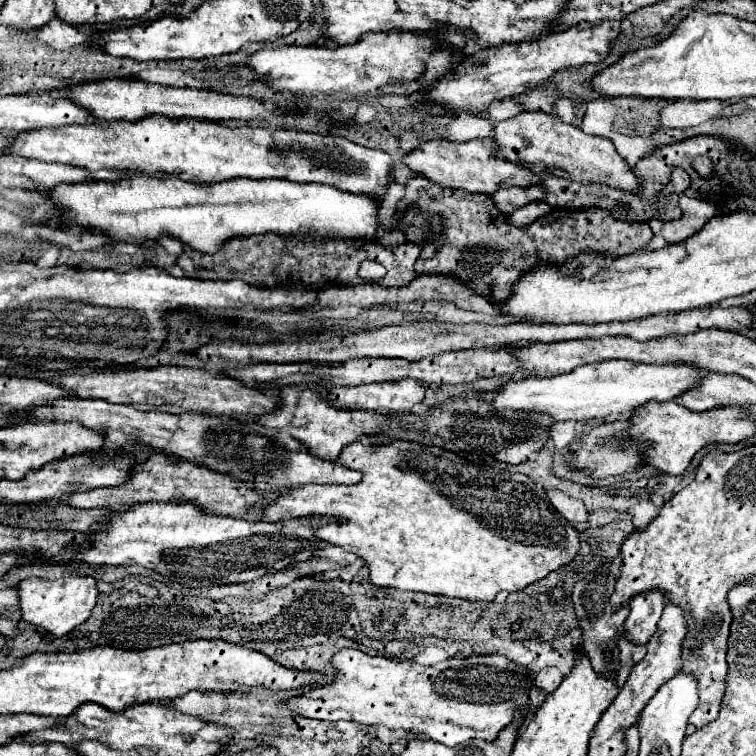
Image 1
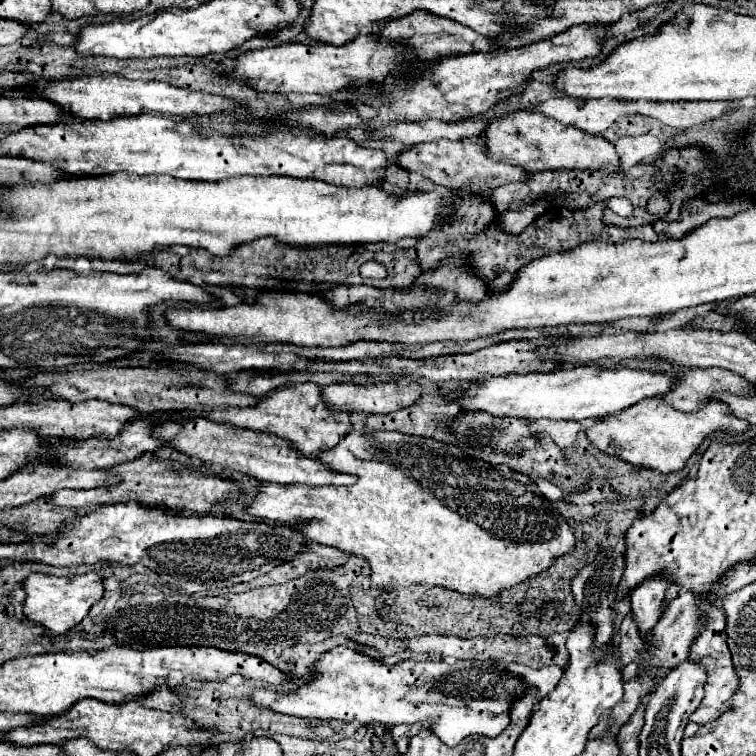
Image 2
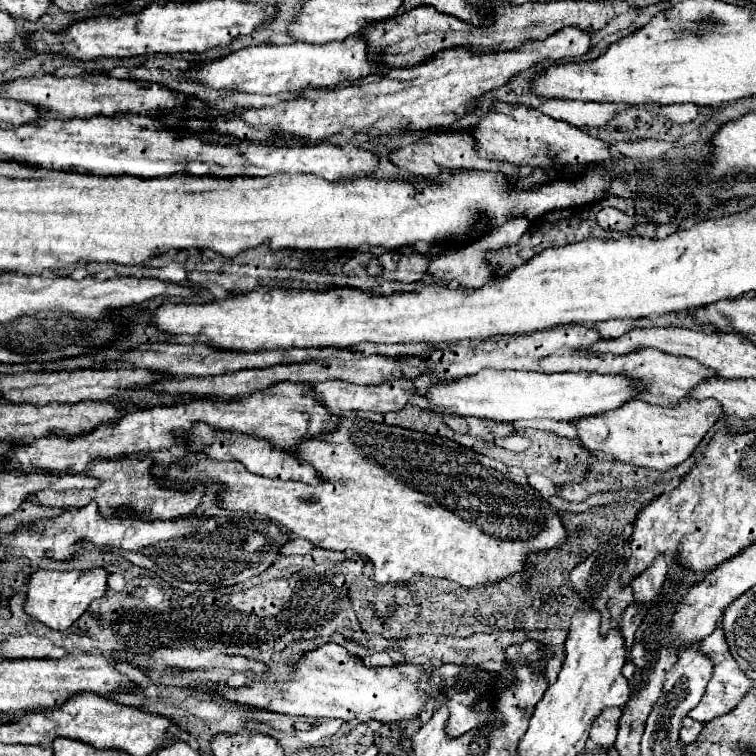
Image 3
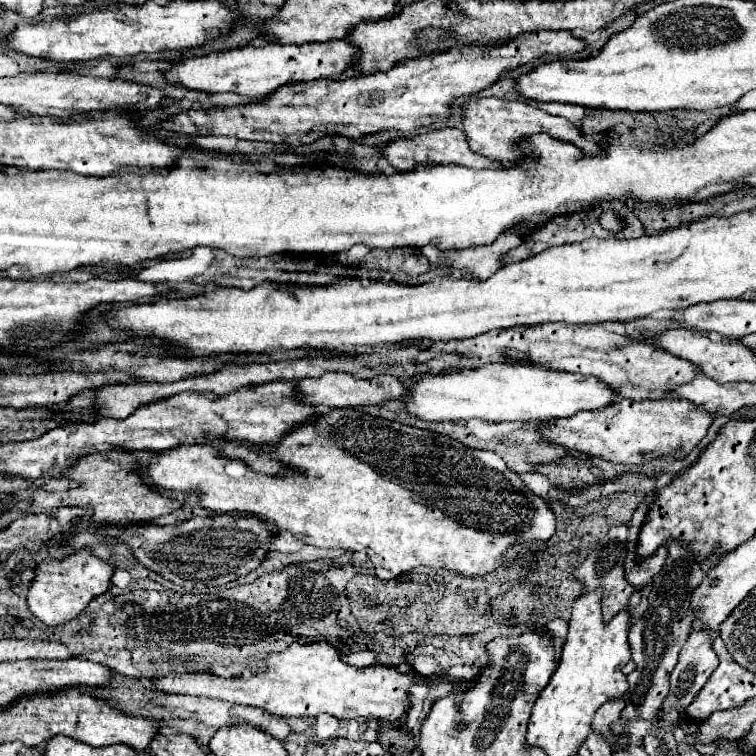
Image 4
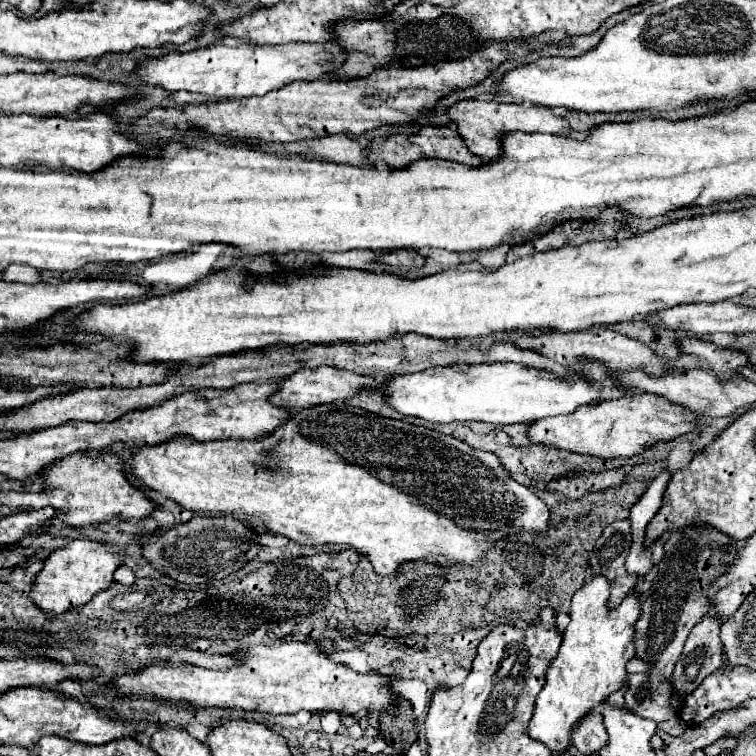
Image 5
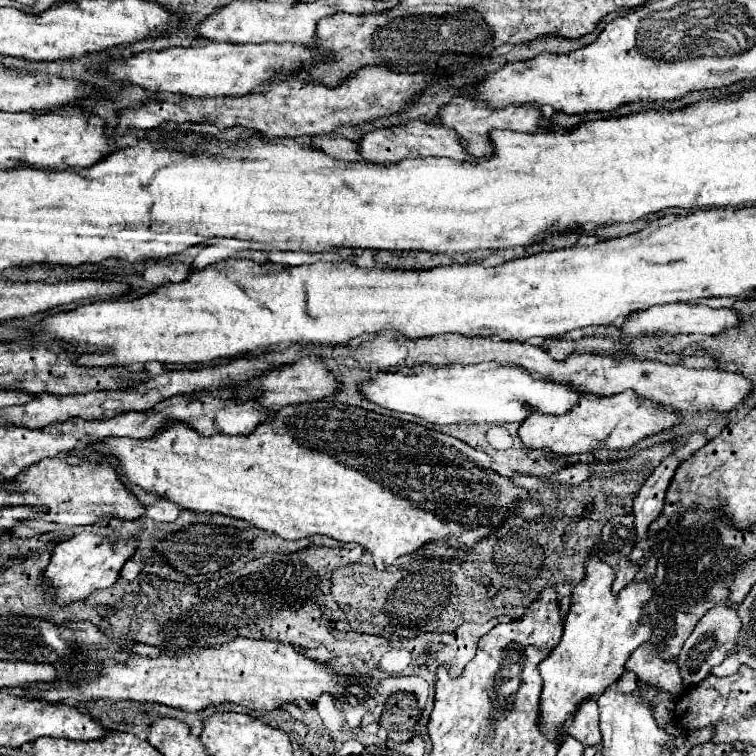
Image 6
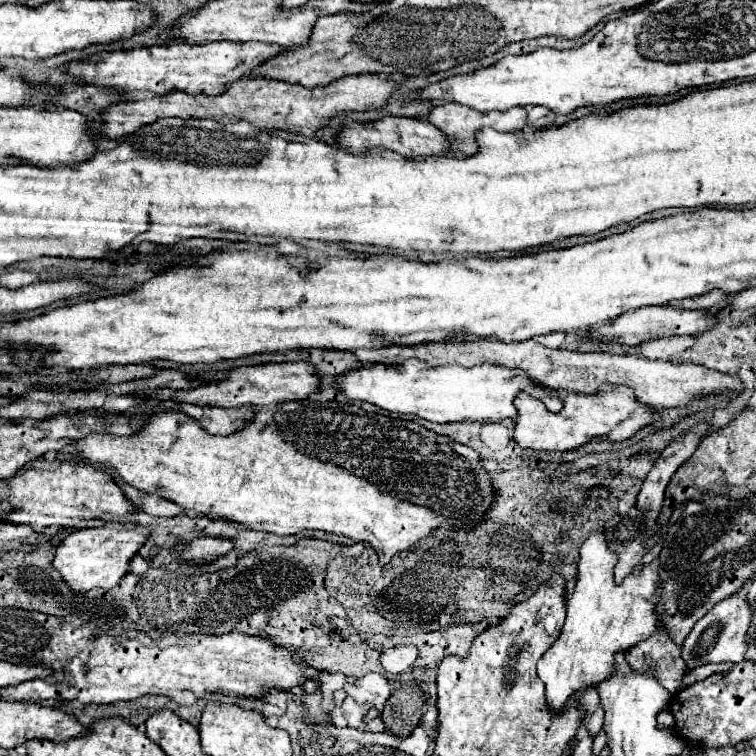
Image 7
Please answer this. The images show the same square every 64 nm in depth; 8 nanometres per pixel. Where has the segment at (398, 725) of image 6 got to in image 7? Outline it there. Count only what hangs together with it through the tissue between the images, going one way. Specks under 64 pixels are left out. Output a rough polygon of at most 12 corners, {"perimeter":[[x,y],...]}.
{"perimeter":[[418,686],[394,690],[384,706],[386,730],[408,736],[424,716]]}

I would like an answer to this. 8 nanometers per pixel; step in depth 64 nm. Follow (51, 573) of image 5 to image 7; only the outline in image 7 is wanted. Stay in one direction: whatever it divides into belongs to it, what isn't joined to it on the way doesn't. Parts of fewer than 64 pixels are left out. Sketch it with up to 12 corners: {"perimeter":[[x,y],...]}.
{"perimeter":[[108,524],[60,542],[52,566],[72,592],[110,590],[148,528]]}

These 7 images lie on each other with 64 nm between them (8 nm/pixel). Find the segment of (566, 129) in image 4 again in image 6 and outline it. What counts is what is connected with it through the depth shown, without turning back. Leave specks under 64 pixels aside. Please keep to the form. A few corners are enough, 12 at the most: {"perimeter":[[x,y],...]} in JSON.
{"perimeter":[[474,100],[440,108],[466,152],[492,154],[494,128],[534,132],[548,118],[530,106],[492,108]]}

